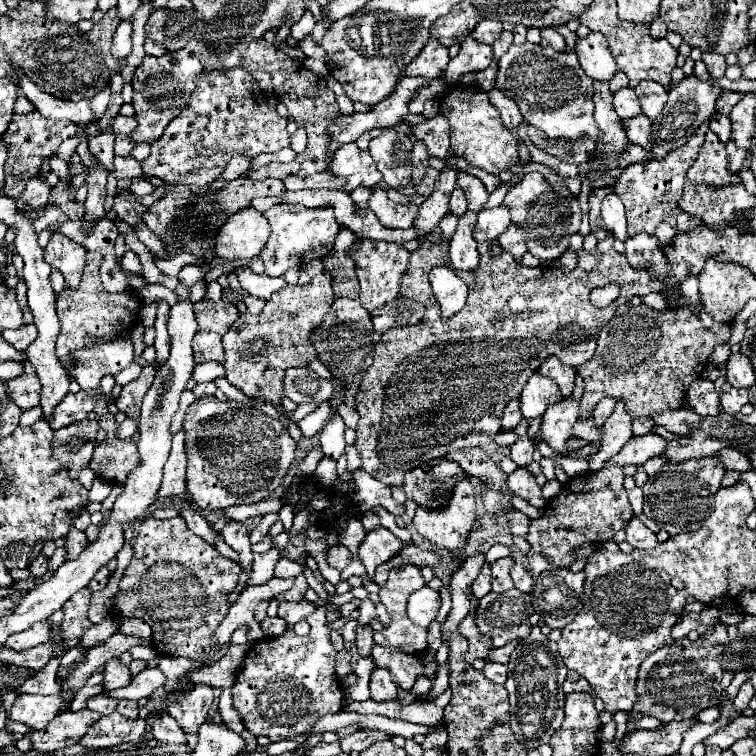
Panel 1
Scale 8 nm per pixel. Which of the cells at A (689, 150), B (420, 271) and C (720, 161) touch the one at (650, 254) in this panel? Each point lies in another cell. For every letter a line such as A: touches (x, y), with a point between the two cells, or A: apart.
A: touches (641, 232)
B: touches (642, 270)
C: apart

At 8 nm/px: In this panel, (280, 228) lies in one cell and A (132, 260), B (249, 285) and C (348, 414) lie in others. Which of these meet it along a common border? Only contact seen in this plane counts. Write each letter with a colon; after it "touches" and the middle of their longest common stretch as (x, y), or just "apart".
A: apart
B: touches (272, 275)
C: apart

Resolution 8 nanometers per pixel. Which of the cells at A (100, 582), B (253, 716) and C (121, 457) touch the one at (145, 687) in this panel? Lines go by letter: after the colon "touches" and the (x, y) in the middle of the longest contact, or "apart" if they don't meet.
A: apart
B: apart
C: apart

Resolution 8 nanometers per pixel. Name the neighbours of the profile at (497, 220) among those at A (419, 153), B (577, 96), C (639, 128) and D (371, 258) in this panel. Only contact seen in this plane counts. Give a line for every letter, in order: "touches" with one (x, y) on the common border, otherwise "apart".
A: apart
B: apart
C: apart
D: apart

